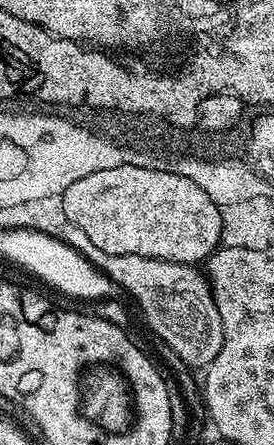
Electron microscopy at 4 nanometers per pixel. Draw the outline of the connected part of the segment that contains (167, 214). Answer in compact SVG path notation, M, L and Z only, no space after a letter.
M115 165L111 169L99 169L99 173L87 173L87 177L79 177L75 185L67 185L60 197L67 221L71 221L71 225L79 225L91 245L103 253L201 265L223 243L222 208L211 201L211 197L207 197L207 193L199 189L195 181L182 173L143 169L139 165Z

